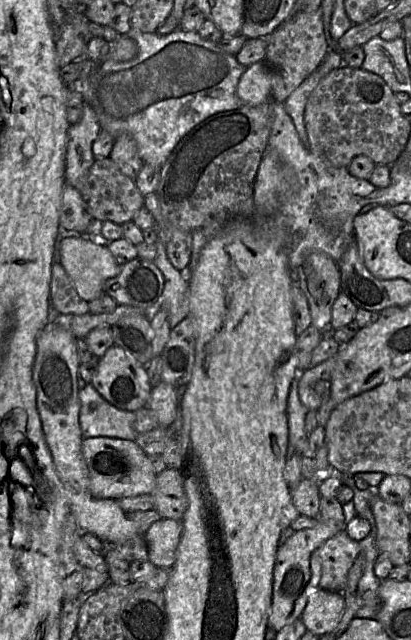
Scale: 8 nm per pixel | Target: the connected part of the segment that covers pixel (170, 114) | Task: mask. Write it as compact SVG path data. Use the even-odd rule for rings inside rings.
M132 28L126 35L134 39L138 45L138 53L136 57L132 60L124 62L119 62L108 58L101 63L94 64L90 74L80 82L80 92L84 98L83 114L81 120L77 124L70 124L70 128L68 130L69 140L67 143L65 170L66 184L75 187L78 190L85 184L89 170L96 161L93 153L93 143L98 138L98 135L102 129L108 131L114 139L122 133L131 134L137 143L138 153L144 163L162 168L179 141L195 126L216 113L239 108L239 106L234 106L234 104L232 104L231 96L233 90L237 91L238 77L241 77L241 75L236 75L237 72L244 72L247 67L241 65L235 56L223 51L219 45L219 42L205 40L199 35L198 32L187 32L180 28L174 30L168 35L160 35L157 32L142 33L138 30L133 30Z

